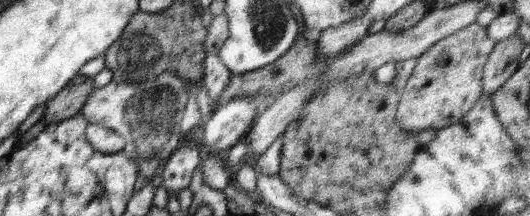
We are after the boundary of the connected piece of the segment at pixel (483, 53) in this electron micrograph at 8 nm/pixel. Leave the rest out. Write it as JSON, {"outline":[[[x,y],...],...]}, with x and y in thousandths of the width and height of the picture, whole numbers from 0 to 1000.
{"outline":[[[900,106],[887,111],[821,194],[817,213],[787,264],[787,301],[772,352],[764,407],[753,421],[751,477],[745,486],[747,565],[766,606],[809,597],[826,606],[847,579],[862,574],[911,440],[909,333],[934,204],[936,190],[919,167],[917,130]]]}

